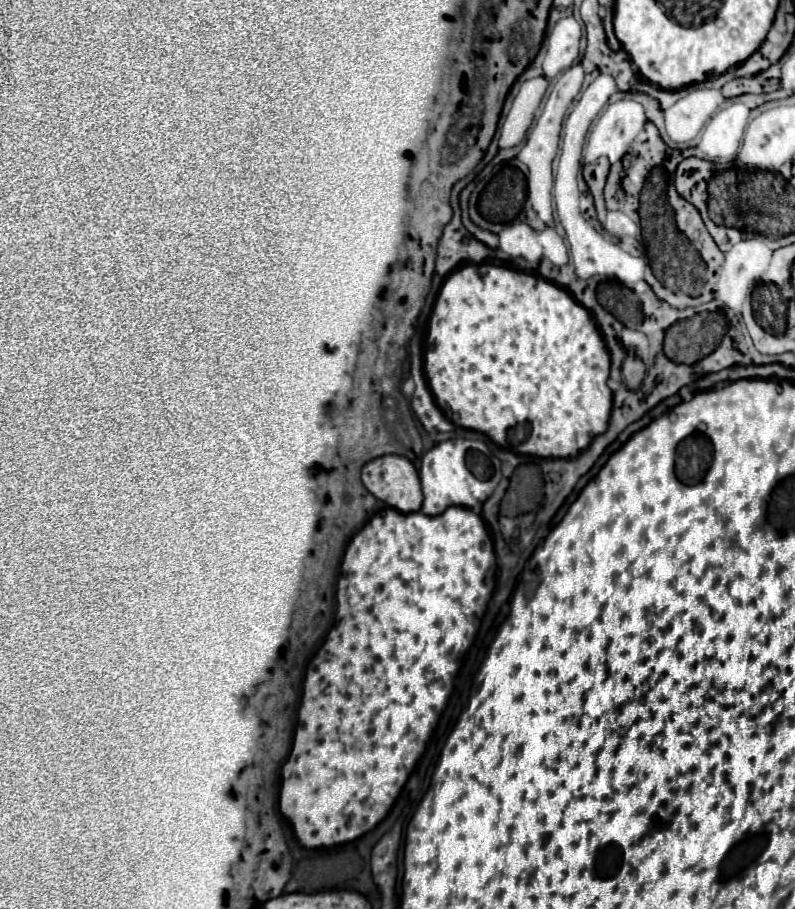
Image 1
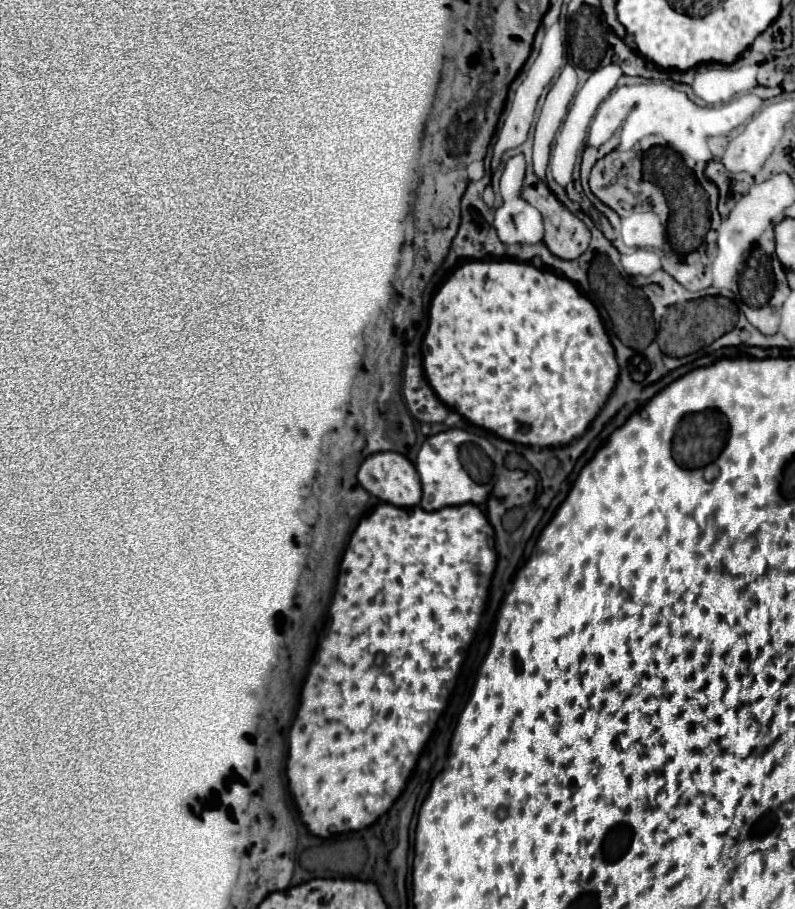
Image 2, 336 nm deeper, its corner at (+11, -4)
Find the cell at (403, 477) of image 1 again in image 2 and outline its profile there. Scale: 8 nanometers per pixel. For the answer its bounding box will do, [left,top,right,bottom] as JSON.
[357,452,421,506]

